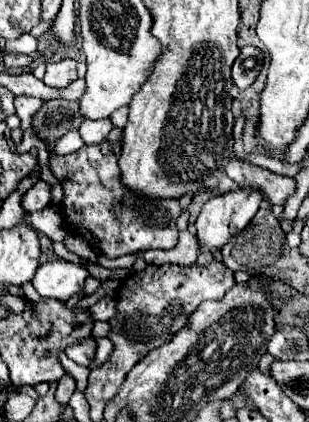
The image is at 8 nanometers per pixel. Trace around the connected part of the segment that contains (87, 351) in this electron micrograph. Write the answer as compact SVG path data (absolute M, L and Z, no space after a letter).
M94 338L82 340L82 344L74 344L66 348L66 354L70 360L74 360L80 366L90 366L94 362L94 352L96 352L96 342Z

